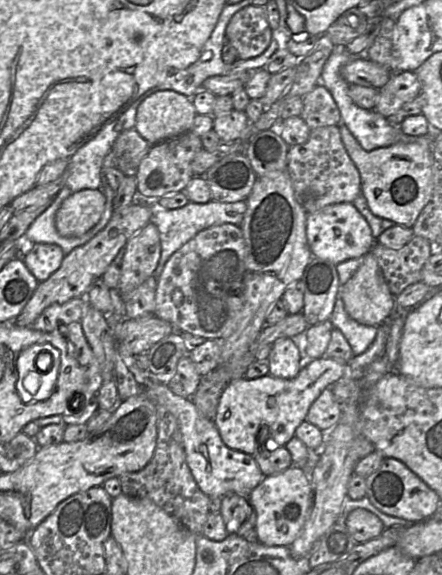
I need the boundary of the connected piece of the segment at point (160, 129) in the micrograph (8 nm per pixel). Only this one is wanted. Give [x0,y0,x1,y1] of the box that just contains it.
[135,90,196,146]

